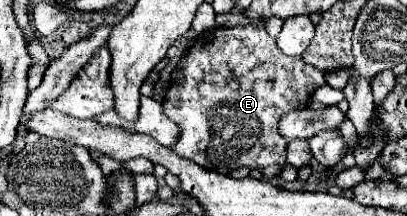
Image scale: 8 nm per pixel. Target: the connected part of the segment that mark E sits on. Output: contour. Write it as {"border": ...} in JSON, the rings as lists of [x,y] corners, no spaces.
{"border":[[[263,25],[247,27],[217,27],[209,33],[199,35],[179,67],[173,71],[169,81],[163,111],[165,115],[179,125],[177,143],[171,147],[179,157],[195,161],[203,169],[229,175],[239,167],[259,169],[263,177],[271,179],[281,173],[285,167],[285,147],[287,139],[279,133],[279,121],[299,109],[307,107],[311,95],[317,87],[325,85],[325,75],[307,65],[301,57],[287,57],[279,51],[277,43]]]}

